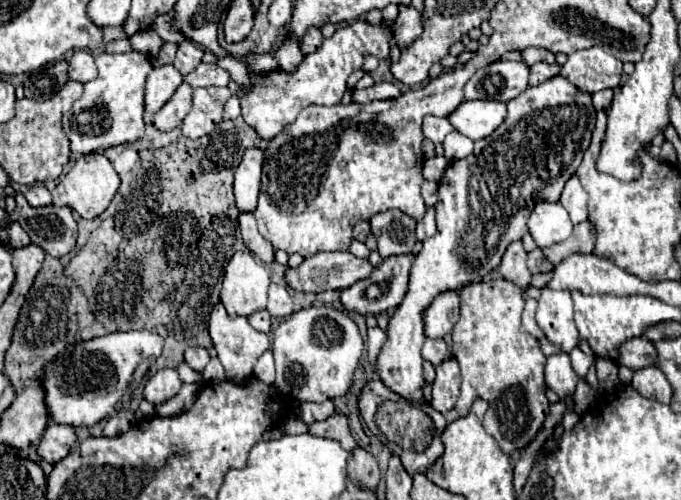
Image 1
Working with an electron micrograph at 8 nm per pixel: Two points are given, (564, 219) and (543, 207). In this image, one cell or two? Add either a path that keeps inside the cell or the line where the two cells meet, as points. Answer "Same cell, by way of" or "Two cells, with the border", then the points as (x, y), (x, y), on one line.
Same cell, by way of (554, 213)

